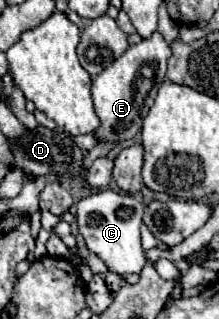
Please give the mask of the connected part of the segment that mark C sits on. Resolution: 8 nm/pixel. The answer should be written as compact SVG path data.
M101 190L87 198L81 198L77 204L77 226L79 234L85 238L89 252L97 254L105 266L115 274L139 274L145 266L145 254L141 248L141 216L143 202L127 192Z

